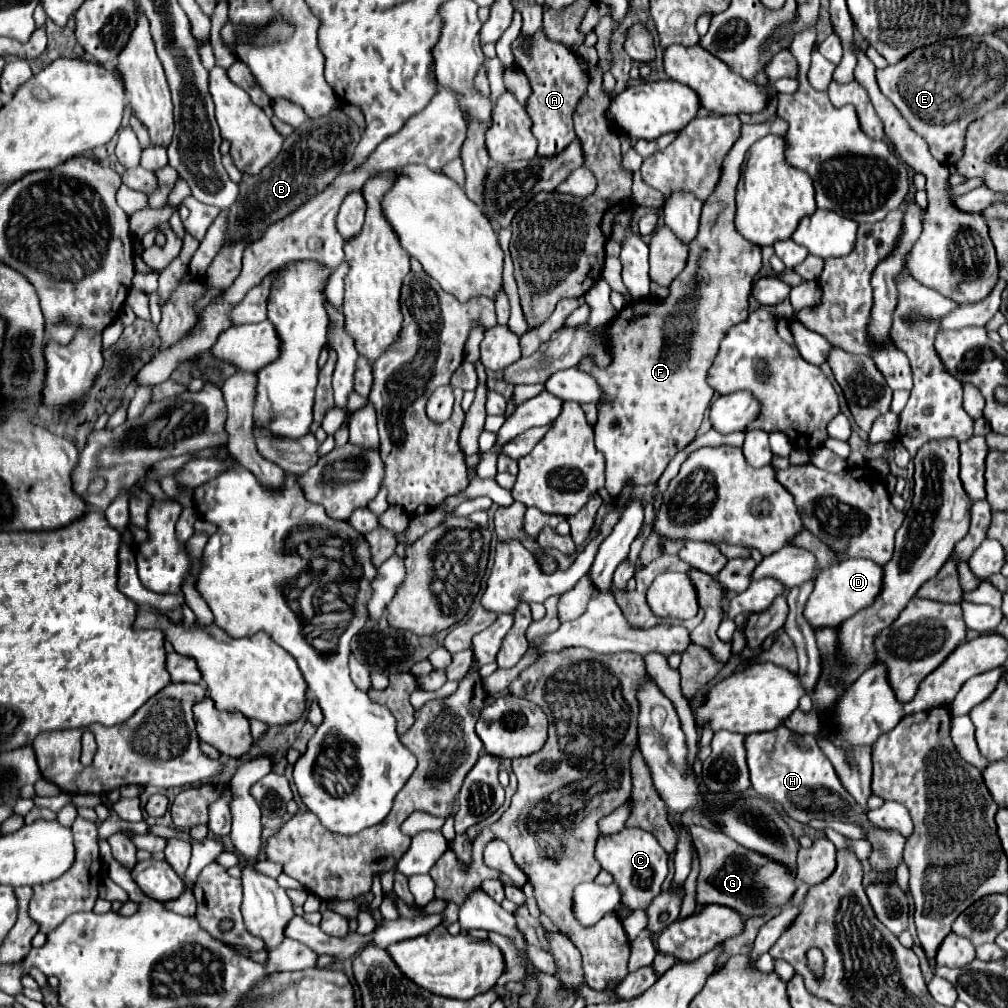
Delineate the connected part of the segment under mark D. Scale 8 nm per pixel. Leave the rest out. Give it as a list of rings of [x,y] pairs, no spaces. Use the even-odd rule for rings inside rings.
[[[851,558],[839,564],[833,564],[819,572],[815,578],[815,588],[805,604],[803,616],[811,624],[811,628],[823,628],[823,626],[839,626],[839,622],[845,622],[861,608],[869,606],[875,596],[881,590],[881,566],[865,560],[865,558]]]

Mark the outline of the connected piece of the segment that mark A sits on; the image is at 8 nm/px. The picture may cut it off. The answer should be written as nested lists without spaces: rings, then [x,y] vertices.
[[[519,34],[517,40],[511,44],[511,50],[513,50],[513,56],[515,56],[515,64],[525,72],[529,84],[531,84],[531,96],[525,104],[525,110],[533,122],[533,128],[531,132],[535,134],[535,138],[539,140],[539,148],[537,148],[537,154],[543,156],[543,158],[553,158],[553,154],[559,154],[563,152],[577,136],[575,136],[575,130],[573,130],[573,114],[583,98],[583,94],[587,92],[587,72],[581,68],[577,56],[567,50],[567,46],[563,46],[561,42],[551,42],[547,36],[541,34],[533,34],[533,36],[525,36],[525,34]]]

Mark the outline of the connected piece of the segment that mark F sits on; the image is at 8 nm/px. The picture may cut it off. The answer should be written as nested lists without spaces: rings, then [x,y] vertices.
[[[775,116],[773,120],[767,120],[767,122],[763,122],[763,124],[743,124],[743,126],[741,126],[741,138],[733,144],[733,148],[729,150],[727,158],[723,160],[723,174],[721,174],[721,180],[719,180],[715,192],[713,192],[713,194],[705,200],[705,204],[703,204],[701,222],[699,222],[699,234],[697,234],[695,242],[691,242],[691,246],[689,246],[687,266],[685,266],[683,272],[671,282],[671,286],[669,286],[669,296],[667,296],[667,298],[661,298],[661,300],[645,298],[643,302],[631,302],[629,308],[623,308],[623,310],[611,320],[611,324],[607,324],[607,328],[603,330],[603,346],[607,346],[607,350],[611,350],[611,366],[607,366],[605,370],[599,370],[599,368],[595,366],[595,358],[587,358],[587,362],[579,362],[579,366],[575,366],[577,370],[583,370],[585,374],[591,374],[591,376],[597,380],[597,384],[599,384],[599,388],[601,388],[601,392],[603,392],[603,400],[597,404],[595,446],[603,452],[603,456],[605,456],[605,460],[607,460],[607,484],[605,484],[605,486],[607,486],[607,490],[609,490],[611,496],[617,496],[617,494],[623,490],[623,486],[627,486],[627,482],[635,482],[637,488],[639,488],[639,486],[647,486],[647,484],[655,484],[655,482],[659,480],[659,476],[663,474],[663,470],[667,468],[667,464],[675,458],[675,454],[681,452],[687,444],[693,442],[693,438],[695,438],[695,434],[697,434],[697,430],[699,430],[699,426],[701,426],[701,422],[703,422],[705,410],[707,410],[707,406],[709,406],[709,402],[711,402],[711,398],[713,398],[713,392],[715,392],[715,390],[707,384],[707,370],[711,368],[711,364],[713,364],[713,360],[715,360],[715,356],[717,356],[719,344],[721,344],[721,340],[725,338],[727,330],[729,330],[731,326],[735,326],[735,324],[739,324],[739,322],[743,322],[743,320],[747,318],[751,284],[753,284],[753,280],[755,280],[755,274],[757,274],[759,268],[761,268],[761,246],[747,242],[747,240],[735,230],[735,224],[733,224],[733,218],[735,218],[735,186],[737,186],[737,182],[739,182],[741,164],[743,164],[743,160],[745,160],[745,154],[747,154],[749,146],[751,146],[753,142],[761,140],[763,136],[771,134],[771,132],[773,132],[773,134],[779,134],[779,132],[775,132],[777,126],[783,126],[783,120],[781,120],[779,116]]]

